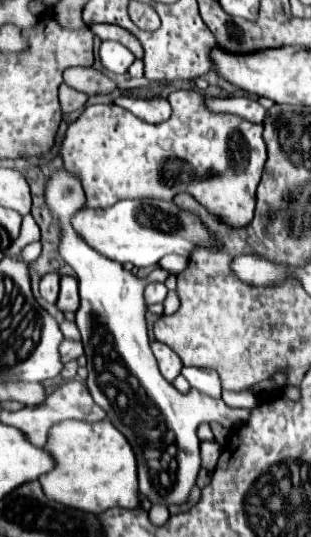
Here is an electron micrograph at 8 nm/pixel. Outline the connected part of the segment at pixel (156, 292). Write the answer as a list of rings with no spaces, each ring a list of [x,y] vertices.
[[[149,283],[145,287],[145,303],[163,303],[167,297],[167,287],[163,283]]]

